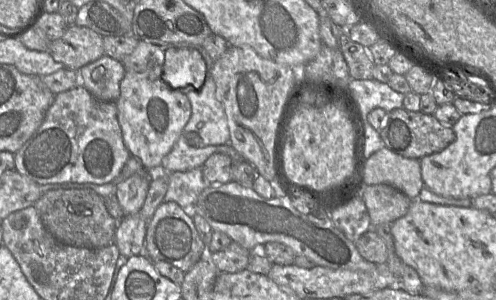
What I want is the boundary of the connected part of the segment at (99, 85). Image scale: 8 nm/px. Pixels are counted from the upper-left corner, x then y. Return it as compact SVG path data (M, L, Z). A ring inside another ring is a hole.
M102 56L77 71L80 85L84 86L96 99L116 102L120 95L120 82L126 69L110 56Z

